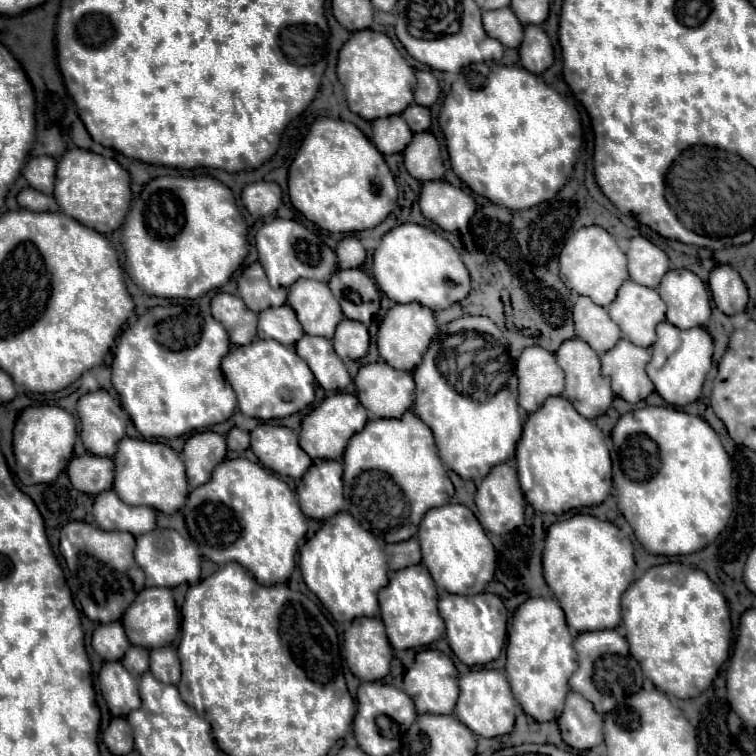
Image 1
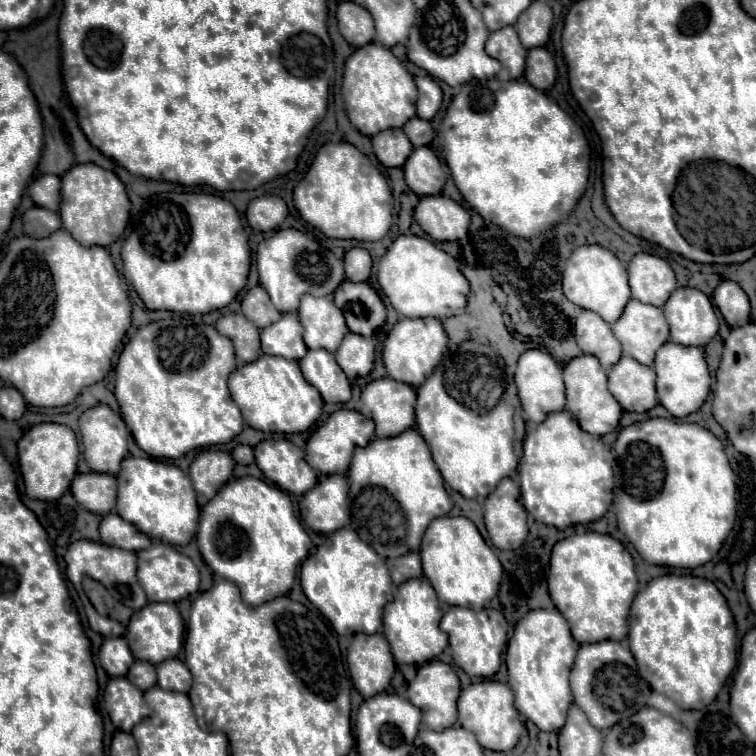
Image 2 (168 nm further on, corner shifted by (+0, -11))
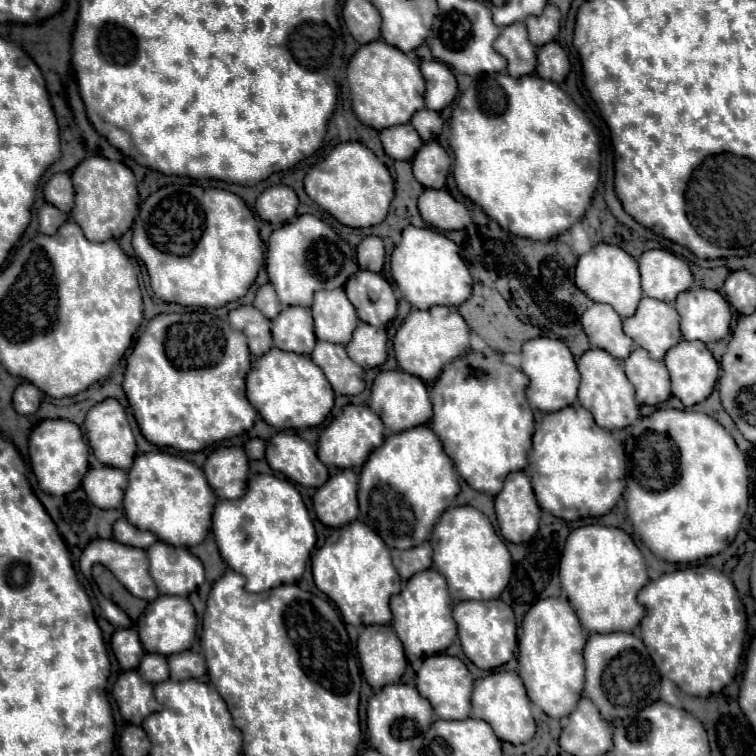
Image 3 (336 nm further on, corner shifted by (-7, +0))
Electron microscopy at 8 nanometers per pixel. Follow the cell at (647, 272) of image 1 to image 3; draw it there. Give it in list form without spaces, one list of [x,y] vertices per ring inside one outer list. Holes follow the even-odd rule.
[[[644,251],[638,259],[638,265],[642,275],[642,291],[652,299],[674,303],[678,293],[692,287],[692,273],[688,263],[670,251]]]

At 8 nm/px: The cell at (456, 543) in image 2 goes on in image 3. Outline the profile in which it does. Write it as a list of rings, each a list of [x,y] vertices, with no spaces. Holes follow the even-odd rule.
[[[450,507],[442,513],[430,539],[434,547],[434,569],[448,581],[454,599],[488,601],[500,597],[510,581],[512,557],[506,543],[494,533],[486,515],[474,507]]]

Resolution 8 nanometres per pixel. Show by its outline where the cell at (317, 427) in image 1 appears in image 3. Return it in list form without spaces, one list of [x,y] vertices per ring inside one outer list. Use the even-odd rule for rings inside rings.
[[[346,405],[340,417],[336,417],[320,433],[318,457],[320,461],[324,461],[324,465],[332,465],[340,469],[346,469],[346,467],[354,469],[354,467],[362,467],[368,453],[376,449],[378,445],[382,445],[382,441],[384,441],[384,425],[380,417],[376,417],[376,413],[372,413],[372,409],[366,405]]]

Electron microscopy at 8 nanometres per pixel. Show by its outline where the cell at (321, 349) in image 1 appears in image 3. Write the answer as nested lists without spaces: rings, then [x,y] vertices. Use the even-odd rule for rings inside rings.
[[[318,341],[310,357],[324,371],[336,395],[358,395],[364,391],[364,369],[346,355],[344,345]]]

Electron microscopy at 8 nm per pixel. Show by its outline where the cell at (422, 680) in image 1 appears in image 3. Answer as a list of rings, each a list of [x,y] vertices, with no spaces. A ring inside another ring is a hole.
[[[432,655],[426,657],[418,675],[416,675],[416,687],[422,697],[426,697],[440,719],[466,719],[470,715],[470,693],[472,693],[472,677],[466,669],[464,661],[452,655]]]

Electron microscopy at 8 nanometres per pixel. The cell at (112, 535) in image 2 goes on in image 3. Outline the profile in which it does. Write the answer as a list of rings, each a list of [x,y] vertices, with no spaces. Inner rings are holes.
[[[118,519],[114,523],[114,539],[124,543],[124,545],[132,545],[132,547],[140,547],[140,549],[148,549],[154,541],[156,535],[148,533],[148,531],[140,531],[136,529],[128,519]]]

